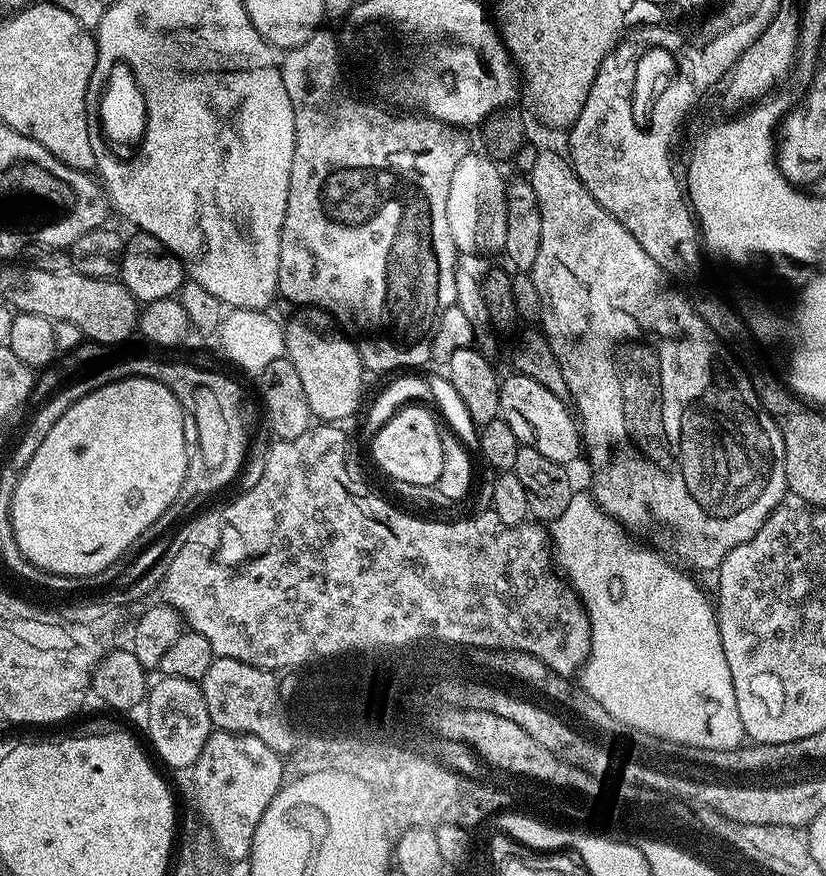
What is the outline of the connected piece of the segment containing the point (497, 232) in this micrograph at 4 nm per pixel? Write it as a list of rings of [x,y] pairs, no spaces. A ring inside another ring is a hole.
[[[469,152],[464,155],[454,175],[450,180],[449,197],[446,200],[446,218],[449,221],[450,234],[453,235],[454,244],[461,255],[483,255],[497,252],[501,253],[506,242],[506,204],[507,181],[503,177],[501,168],[491,157],[478,152]]]

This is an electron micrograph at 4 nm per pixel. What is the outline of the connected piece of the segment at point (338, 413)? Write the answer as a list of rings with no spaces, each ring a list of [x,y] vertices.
[[[305,307],[284,324],[284,350],[306,390],[306,402],[320,422],[344,422],[360,408],[366,369],[355,343],[338,327],[331,315],[318,308]]]

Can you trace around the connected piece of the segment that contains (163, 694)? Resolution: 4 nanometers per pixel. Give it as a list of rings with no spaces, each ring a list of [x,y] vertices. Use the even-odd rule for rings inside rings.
[[[160,676],[149,687],[146,693],[146,709],[148,708],[148,740],[152,743],[151,751],[156,751],[155,759],[161,765],[168,768],[191,769],[193,762],[202,754],[202,746],[206,746],[206,738],[213,732],[210,722],[210,710],[206,710],[206,700],[202,698],[202,690],[199,683],[186,678],[174,678],[173,676]]]

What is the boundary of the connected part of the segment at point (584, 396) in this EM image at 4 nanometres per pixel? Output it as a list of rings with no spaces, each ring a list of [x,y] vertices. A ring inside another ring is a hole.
[[[540,150],[530,179],[534,194],[538,198],[538,210],[542,214],[542,242],[538,242],[538,258],[534,258],[530,275],[534,286],[538,286],[538,294],[544,297],[542,332],[561,364],[569,397],[576,399],[574,412],[578,417],[582,448],[586,453],[586,460],[588,456],[589,466],[592,467],[590,495],[606,515],[615,518],[629,533],[637,537],[649,536],[657,549],[669,548],[677,561],[685,560],[692,568],[719,569],[726,554],[730,554],[734,546],[754,538],[762,522],[766,522],[766,518],[785,499],[788,483],[784,469],[782,434],[774,418],[766,414],[752,385],[751,375],[740,369],[739,362],[735,360],[737,357],[696,313],[693,301],[687,300],[682,293],[675,292],[668,285],[669,277],[658,266],[658,262],[654,262],[654,258],[650,258],[650,254],[642,250],[640,243],[634,239],[634,234],[630,234],[630,230],[626,230],[626,226],[622,226],[622,222],[618,222],[614,214],[598,206],[594,194],[590,194],[590,190],[586,190],[586,186],[582,186],[582,182],[576,177],[576,171],[573,170],[567,155],[560,153],[559,156],[556,152]]]

